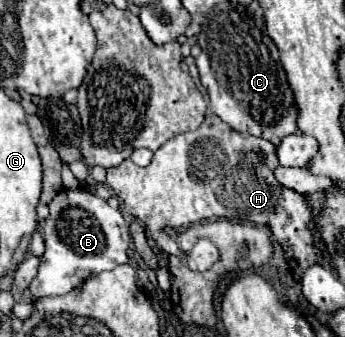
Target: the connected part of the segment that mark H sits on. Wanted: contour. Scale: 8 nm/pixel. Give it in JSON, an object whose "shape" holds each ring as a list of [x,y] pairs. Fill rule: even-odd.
{"shape":[[[206,115],[198,129],[166,141],[154,153],[148,167],[138,167],[126,159],[118,167],[108,169],[106,185],[120,197],[124,209],[146,225],[146,235],[154,237],[158,247],[170,255],[179,256],[181,251],[176,241],[164,233],[164,227],[188,227],[212,215],[226,219],[238,215],[238,219],[270,227],[272,237],[284,249],[284,257],[296,263],[292,269],[294,279],[300,279],[310,265],[322,261],[322,253],[310,229],[314,211],[304,195],[276,181],[276,167],[280,167],[280,163],[276,147],[270,141],[238,133],[222,123],[220,117]]]}

